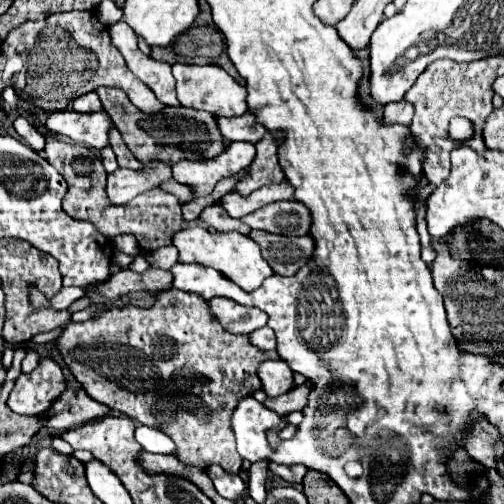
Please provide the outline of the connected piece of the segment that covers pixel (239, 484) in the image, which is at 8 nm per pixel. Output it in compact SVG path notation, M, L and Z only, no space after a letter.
M208 471L214 487L220 491L222 497L230 499L230 501L236 501L242 491L246 489L246 483L238 477L238 475L230 475L226 471Z

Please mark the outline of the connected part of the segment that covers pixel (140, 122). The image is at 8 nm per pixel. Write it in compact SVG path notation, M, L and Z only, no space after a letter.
M98 87L102 107L110 113L116 129L120 131L126 147L132 155L142 163L162 161L166 165L174 165L176 161L208 161L224 151L224 137L216 125L216 117L204 111L188 109L188 107L164 107L160 113L148 115L132 105L128 95L116 87Z

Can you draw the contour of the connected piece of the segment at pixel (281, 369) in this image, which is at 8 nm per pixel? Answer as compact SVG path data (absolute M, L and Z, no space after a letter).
M280 359L264 361L258 369L258 377L262 383L262 391L268 397L278 397L278 395L284 395L292 389L292 371Z

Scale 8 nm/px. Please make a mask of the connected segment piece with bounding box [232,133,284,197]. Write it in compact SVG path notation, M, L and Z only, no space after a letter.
M266 133L266 137L256 143L256 161L248 165L248 175L238 179L236 187L232 189L234 193L240 193L246 197L264 185L284 181L284 171L280 169L278 155L276 155L278 139L280 137Z

